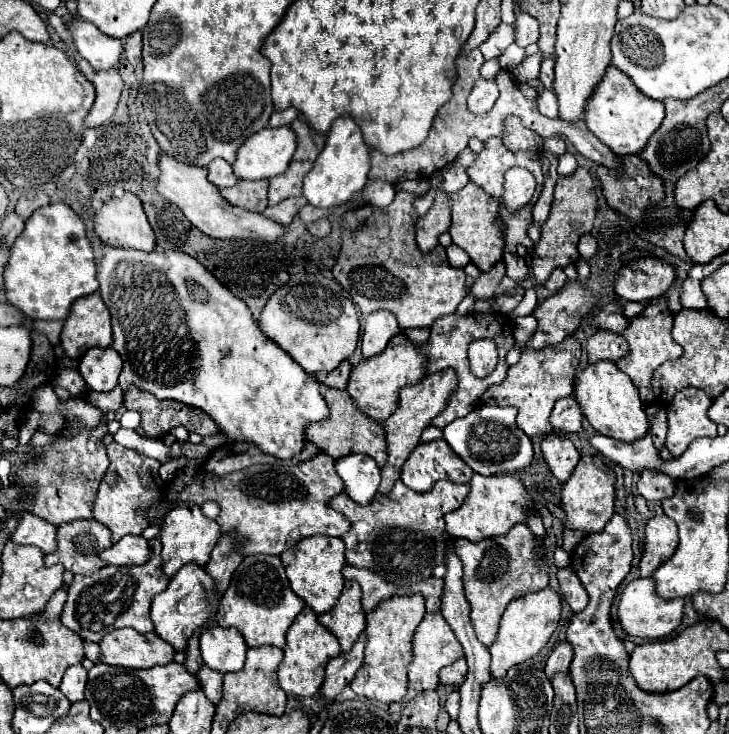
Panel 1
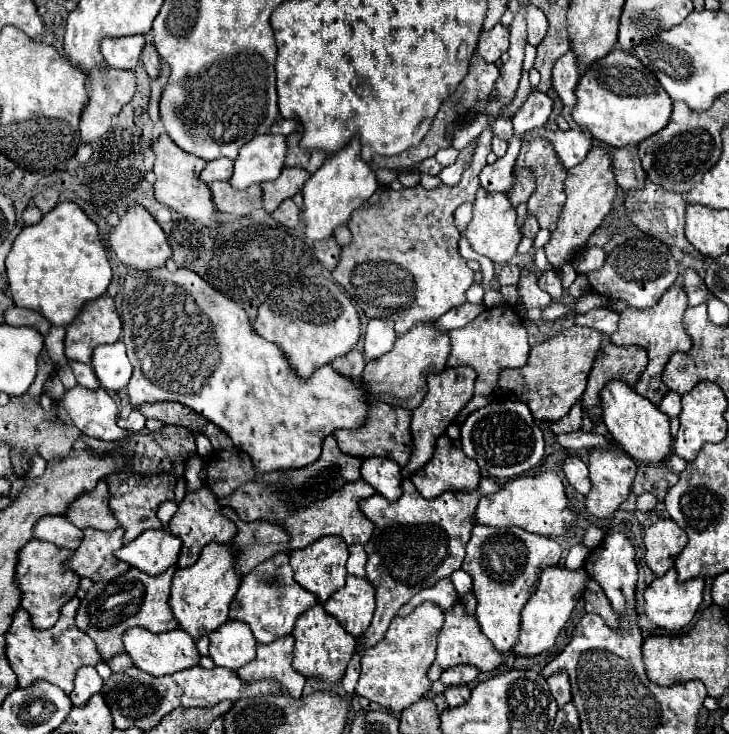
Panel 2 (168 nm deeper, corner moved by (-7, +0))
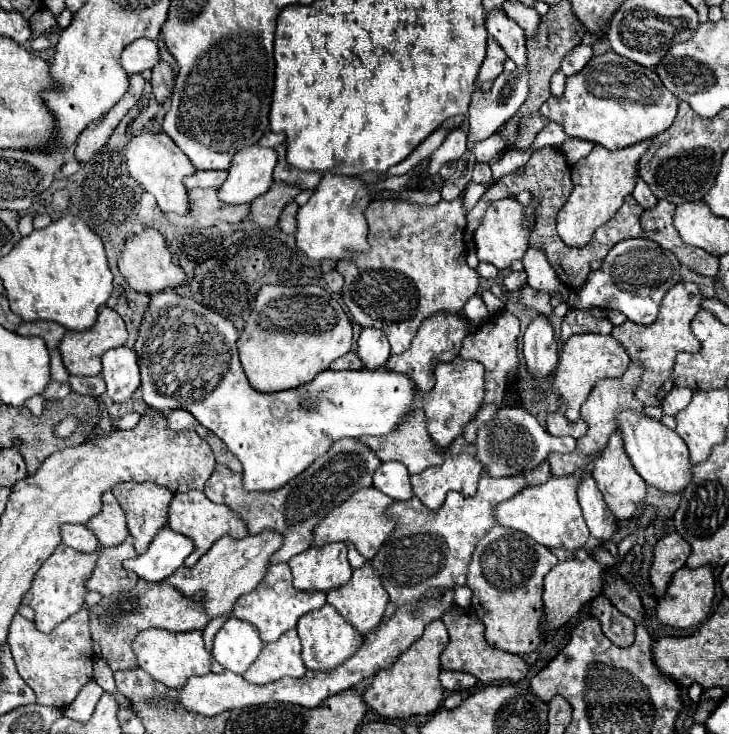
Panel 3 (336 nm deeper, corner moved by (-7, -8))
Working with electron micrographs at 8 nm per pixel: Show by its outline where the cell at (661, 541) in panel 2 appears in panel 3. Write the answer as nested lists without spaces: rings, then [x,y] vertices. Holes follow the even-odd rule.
[[[671,532],[671,534],[663,536],[655,544],[649,578],[651,578],[651,584],[657,592],[657,596],[665,594],[667,584],[671,580],[671,574],[685,566],[687,558],[689,558],[689,552],[691,552],[689,544],[677,532]]]

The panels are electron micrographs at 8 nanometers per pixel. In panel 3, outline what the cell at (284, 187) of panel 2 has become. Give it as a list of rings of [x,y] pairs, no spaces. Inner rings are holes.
[[[275,182],[269,188],[269,192],[261,194],[261,196],[257,196],[257,200],[253,200],[251,218],[263,228],[273,228],[277,224],[283,208],[289,202],[293,202],[293,198],[301,192],[303,190],[299,186],[291,186],[291,184],[285,184],[285,182]]]

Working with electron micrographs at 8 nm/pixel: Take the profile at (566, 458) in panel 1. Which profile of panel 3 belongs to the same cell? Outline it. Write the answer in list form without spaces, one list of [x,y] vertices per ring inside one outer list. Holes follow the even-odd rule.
[[[585,476],[585,480],[581,482],[581,488],[577,490],[577,496],[583,508],[585,522],[591,530],[591,536],[595,536],[599,542],[607,542],[617,530],[617,520],[613,518],[607,504],[603,502],[603,494],[599,492],[591,476]]]

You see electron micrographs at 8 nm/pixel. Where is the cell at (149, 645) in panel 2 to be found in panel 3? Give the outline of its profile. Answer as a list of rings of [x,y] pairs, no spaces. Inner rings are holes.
[[[149,628],[137,634],[133,640],[133,652],[137,656],[139,668],[143,668],[147,674],[151,674],[155,680],[163,682],[169,688],[181,688],[189,676],[203,676],[209,674],[211,668],[211,654],[203,646],[201,632],[181,632],[171,634],[159,628]]]

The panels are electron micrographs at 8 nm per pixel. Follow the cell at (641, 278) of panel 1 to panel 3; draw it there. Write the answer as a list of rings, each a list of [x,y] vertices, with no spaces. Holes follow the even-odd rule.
[[[631,238],[621,240],[611,248],[605,256],[603,266],[593,270],[587,282],[577,288],[569,290],[567,304],[571,308],[601,308],[601,310],[619,310],[635,324],[651,324],[657,318],[659,304],[667,290],[671,290],[679,282],[679,260],[673,252],[663,250],[657,242],[647,238]]]

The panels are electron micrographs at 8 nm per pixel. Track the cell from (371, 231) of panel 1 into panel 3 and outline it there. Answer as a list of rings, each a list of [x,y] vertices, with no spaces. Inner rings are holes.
[[[463,196],[439,204],[413,204],[405,200],[373,200],[367,210],[369,222],[369,252],[361,252],[351,256],[349,260],[339,260],[337,270],[343,274],[345,284],[341,298],[349,308],[355,322],[363,328],[373,326],[381,330],[391,344],[391,354],[401,354],[409,348],[413,336],[417,334],[421,322],[437,312],[459,314],[465,302],[479,288],[479,274],[471,270],[465,262],[465,244],[463,244],[463,228],[465,228],[467,208],[463,206]]]

